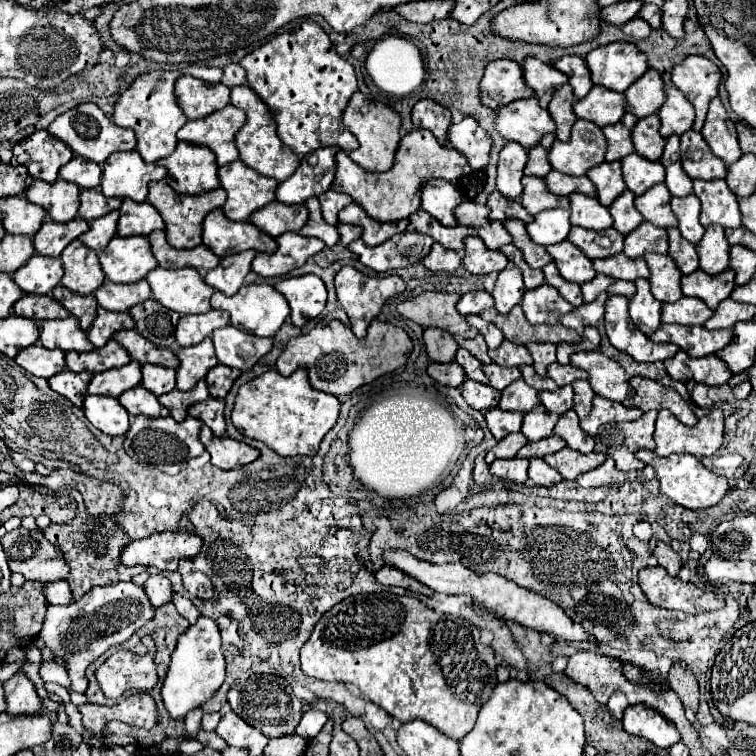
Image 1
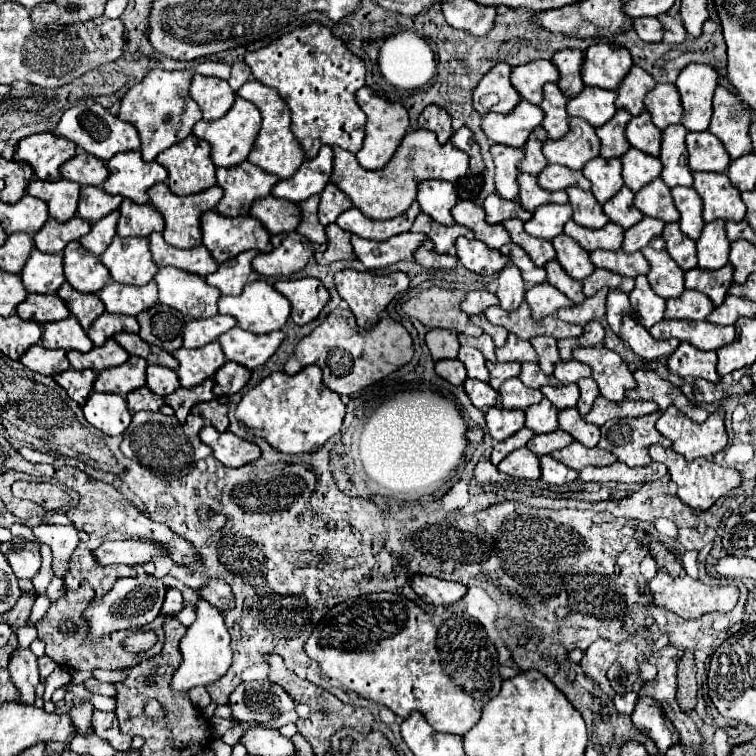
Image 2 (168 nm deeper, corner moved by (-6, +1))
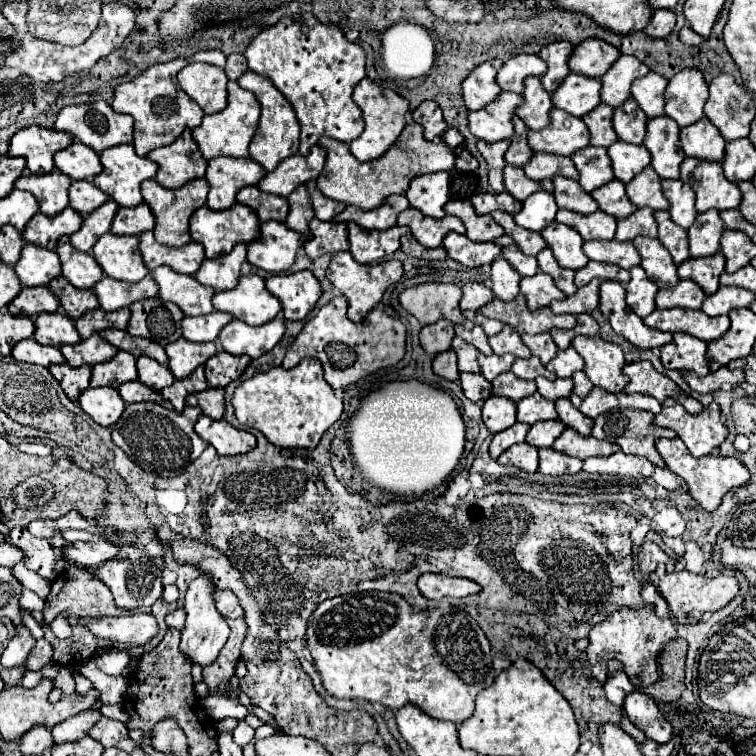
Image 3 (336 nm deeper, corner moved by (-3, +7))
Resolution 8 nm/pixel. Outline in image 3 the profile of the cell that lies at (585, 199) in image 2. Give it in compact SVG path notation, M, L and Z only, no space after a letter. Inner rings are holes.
M556 174L552 182L554 182L554 198L558 208L566 208L582 214L590 214L598 210L598 204L594 202L594 198L588 192L584 192L576 180Z

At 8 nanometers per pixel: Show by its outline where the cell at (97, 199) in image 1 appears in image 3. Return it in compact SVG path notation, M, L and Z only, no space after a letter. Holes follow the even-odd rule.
M88 180L72 182L68 196L70 196L70 208L74 208L82 216L88 216L92 210L96 210L108 200L108 196Z

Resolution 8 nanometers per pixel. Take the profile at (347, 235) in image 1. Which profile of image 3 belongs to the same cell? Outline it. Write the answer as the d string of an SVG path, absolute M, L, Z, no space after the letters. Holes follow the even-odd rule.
M314 218L310 222L312 238L318 242L322 252L326 254L338 254L348 250L348 236L346 236L346 224L342 222L322 222Z

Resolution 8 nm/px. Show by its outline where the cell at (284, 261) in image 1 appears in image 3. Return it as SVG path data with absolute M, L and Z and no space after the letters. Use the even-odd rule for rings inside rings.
M262 222L260 236L248 244L248 262L266 272L284 272L294 264L302 240L302 234L286 228L282 222Z

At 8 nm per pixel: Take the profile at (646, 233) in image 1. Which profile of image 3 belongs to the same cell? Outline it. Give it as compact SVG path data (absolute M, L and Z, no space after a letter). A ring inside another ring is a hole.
M638 208L628 218L618 220L616 228L616 240L632 240L634 236L656 236L656 220L652 208Z

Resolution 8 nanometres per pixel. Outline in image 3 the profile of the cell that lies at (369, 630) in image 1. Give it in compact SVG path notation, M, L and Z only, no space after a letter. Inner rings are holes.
M390 592L338 596L320 602L310 614L306 638L330 696L382 702L394 713L412 702L436 720L462 724L474 712L476 694L496 676L490 642L456 602L450 602L448 612L414 612L402 596Z

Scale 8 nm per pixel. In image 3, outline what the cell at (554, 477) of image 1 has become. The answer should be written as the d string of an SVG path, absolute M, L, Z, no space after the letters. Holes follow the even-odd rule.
M540 448L540 474L546 476L562 476L562 474L576 474L582 470L582 460L562 454L554 448Z

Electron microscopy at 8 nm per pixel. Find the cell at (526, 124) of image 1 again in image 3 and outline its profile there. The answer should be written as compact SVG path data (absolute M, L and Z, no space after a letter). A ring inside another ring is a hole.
M500 92L496 100L486 104L476 112L468 112L468 128L470 132L484 142L498 142L510 138L514 128L510 118L514 116L514 108L522 104L522 96L514 92Z

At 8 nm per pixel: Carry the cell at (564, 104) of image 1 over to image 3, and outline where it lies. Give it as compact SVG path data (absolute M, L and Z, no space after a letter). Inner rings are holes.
M528 76L524 86L526 86L522 92L524 102L516 108L514 114L520 116L530 130L542 130L550 122L550 118L548 118L548 114L552 110L550 94L542 88L540 78L536 78L536 76Z

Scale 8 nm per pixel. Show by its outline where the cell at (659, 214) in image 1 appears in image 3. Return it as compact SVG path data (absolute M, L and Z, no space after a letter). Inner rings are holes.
M646 166L626 184L626 194L638 208L650 206L652 210L668 210L670 206L660 190L660 176L656 176L654 168L650 166Z

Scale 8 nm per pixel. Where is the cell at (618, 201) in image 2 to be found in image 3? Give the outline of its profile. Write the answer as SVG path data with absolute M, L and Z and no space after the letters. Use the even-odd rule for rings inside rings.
M612 180L592 192L592 198L598 202L600 210L614 216L614 218L626 218L630 216L636 206L628 200L626 188L620 180Z

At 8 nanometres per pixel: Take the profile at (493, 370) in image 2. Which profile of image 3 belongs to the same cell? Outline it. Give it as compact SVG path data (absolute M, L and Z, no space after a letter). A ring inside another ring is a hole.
M478 354L478 362L482 366L484 378L486 380L494 380L498 374L510 370L510 366L514 362L514 356L512 354L502 354L502 356L498 356L498 354L490 354L490 356Z

